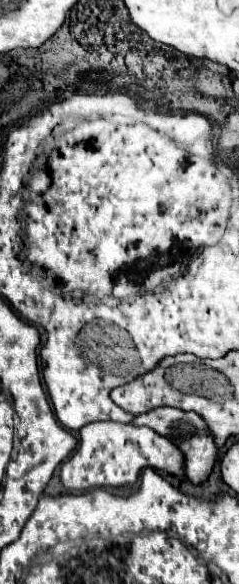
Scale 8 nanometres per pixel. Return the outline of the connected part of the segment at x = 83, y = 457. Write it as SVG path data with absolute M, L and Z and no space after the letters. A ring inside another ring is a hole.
M94 421L80 429L80 445L76 453L62 465L60 479L66 489L94 489L102 485L122 487L134 483L144 467L174 473L184 477L182 453L166 437L160 437L148 427L134 427L110 421Z

